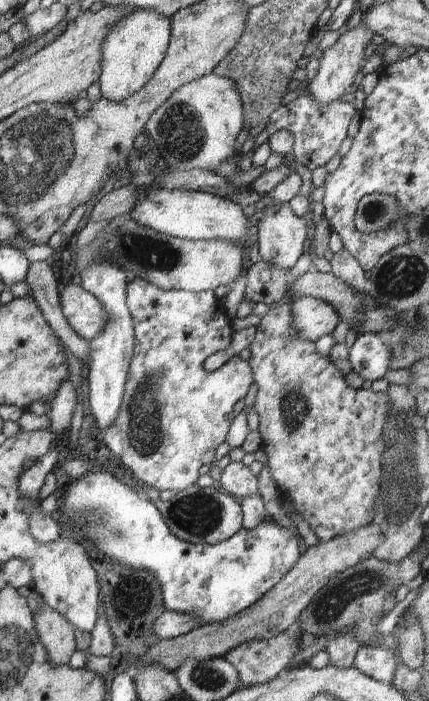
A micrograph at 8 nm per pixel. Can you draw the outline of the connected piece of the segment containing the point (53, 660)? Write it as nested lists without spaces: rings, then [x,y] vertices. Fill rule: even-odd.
[[[48,604],[35,610],[33,617],[36,632],[46,648],[48,662],[54,666],[67,665],[72,654],[76,652],[75,626]]]

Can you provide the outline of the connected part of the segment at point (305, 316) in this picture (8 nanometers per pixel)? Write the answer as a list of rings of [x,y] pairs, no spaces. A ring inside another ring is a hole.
[[[312,297],[289,299],[294,318],[294,330],[300,340],[316,342],[332,334],[341,321],[337,312],[326,302]]]

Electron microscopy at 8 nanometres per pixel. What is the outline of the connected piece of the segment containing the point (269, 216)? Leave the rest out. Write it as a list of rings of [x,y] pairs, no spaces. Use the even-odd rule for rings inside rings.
[[[278,199],[269,200],[264,207],[263,217],[257,223],[257,241],[262,260],[290,271],[303,254],[306,238],[311,236],[310,225],[309,220],[296,216],[290,210],[289,203],[280,202]]]

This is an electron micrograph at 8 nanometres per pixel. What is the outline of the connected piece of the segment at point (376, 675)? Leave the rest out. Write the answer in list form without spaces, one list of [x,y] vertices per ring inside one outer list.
[[[362,645],[356,652],[354,666],[370,678],[392,685],[398,660],[392,650]]]

